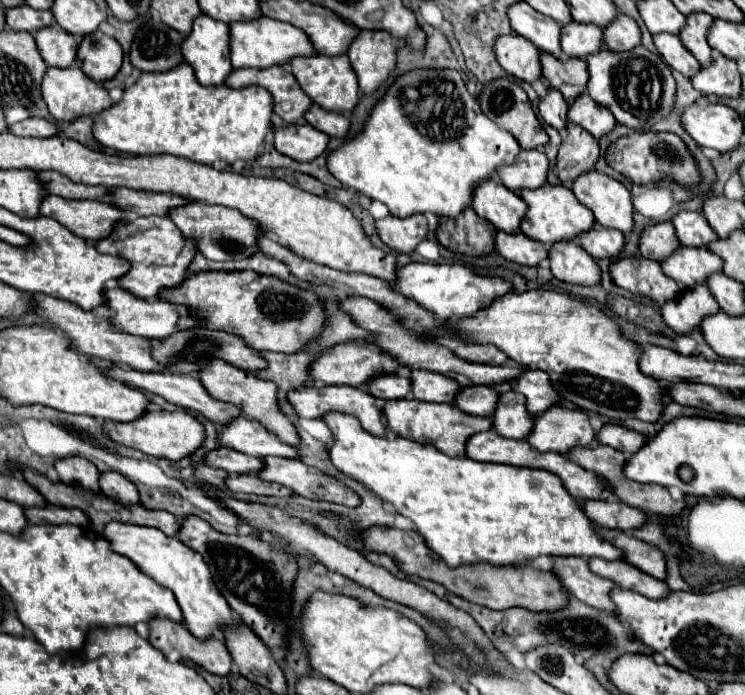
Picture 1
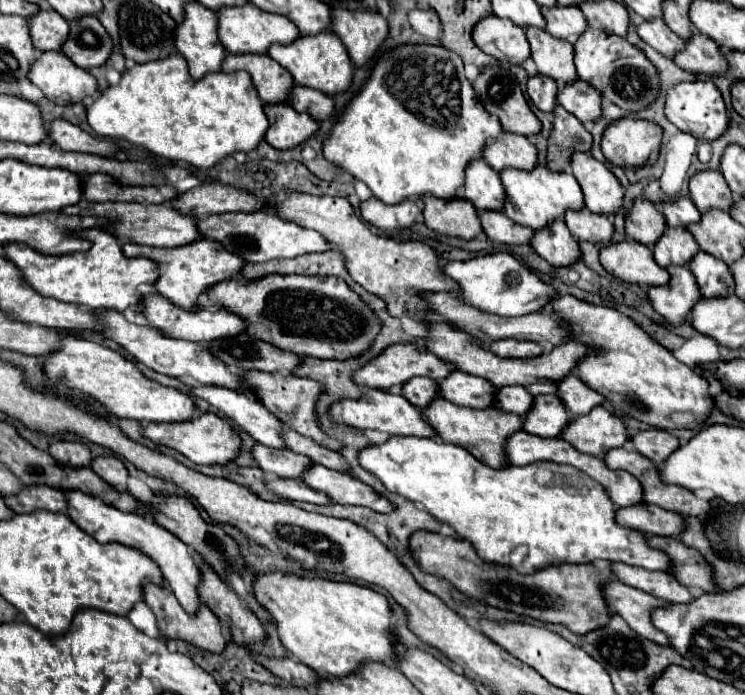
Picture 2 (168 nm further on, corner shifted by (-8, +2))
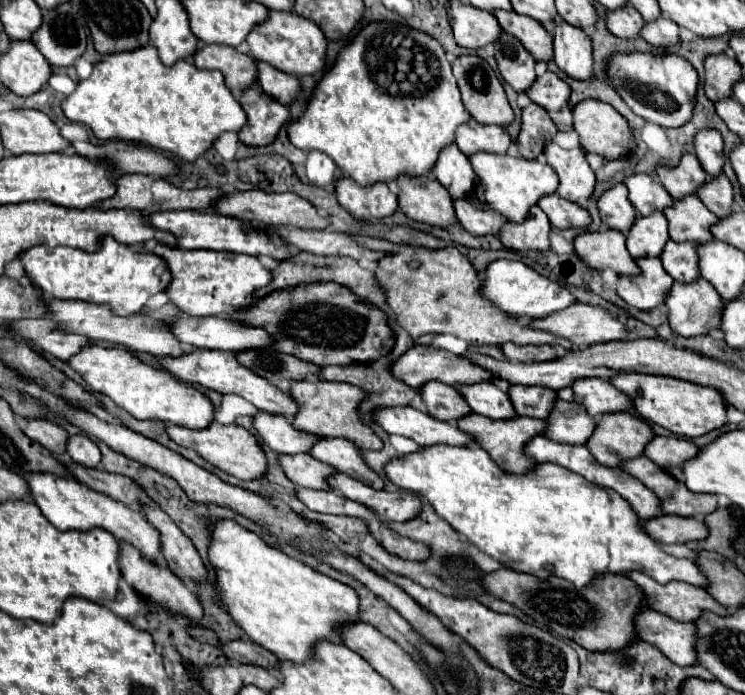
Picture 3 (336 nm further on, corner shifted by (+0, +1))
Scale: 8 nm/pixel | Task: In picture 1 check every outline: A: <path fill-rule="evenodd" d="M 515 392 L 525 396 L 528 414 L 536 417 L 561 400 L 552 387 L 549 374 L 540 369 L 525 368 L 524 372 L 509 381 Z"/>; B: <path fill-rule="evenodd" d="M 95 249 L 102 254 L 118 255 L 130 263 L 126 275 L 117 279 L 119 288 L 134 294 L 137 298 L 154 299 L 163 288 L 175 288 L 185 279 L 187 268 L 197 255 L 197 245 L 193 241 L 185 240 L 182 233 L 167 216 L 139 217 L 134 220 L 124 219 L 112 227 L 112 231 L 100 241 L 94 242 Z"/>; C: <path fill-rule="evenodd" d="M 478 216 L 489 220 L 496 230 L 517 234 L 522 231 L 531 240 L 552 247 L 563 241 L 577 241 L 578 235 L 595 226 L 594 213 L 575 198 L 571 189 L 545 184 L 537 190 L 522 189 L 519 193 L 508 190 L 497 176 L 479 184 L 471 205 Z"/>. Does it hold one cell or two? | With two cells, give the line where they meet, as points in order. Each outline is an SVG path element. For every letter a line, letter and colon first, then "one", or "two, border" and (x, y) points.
A: one
B: one
C: two, border (519, 193), (526, 205), (525, 216), (521, 220), (521, 230)

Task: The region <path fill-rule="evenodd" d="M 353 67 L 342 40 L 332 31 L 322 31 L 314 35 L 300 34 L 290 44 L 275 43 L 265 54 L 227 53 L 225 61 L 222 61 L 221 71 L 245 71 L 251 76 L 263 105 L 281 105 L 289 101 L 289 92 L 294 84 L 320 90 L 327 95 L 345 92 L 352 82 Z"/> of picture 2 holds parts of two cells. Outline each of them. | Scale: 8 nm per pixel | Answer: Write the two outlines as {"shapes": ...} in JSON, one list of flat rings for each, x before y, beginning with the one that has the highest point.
{"shapes":[[[322,31,314,35,300,34,290,44,271,45,267,53,270,58,290,72,295,84,320,90,323,94,333,95,345,92,352,82,354,65,342,40,332,31]],[[227,53,222,61,221,71,234,73,245,71,251,76,258,98,263,105,281,105,289,101,289,92,294,80,290,72,265,54]]]}

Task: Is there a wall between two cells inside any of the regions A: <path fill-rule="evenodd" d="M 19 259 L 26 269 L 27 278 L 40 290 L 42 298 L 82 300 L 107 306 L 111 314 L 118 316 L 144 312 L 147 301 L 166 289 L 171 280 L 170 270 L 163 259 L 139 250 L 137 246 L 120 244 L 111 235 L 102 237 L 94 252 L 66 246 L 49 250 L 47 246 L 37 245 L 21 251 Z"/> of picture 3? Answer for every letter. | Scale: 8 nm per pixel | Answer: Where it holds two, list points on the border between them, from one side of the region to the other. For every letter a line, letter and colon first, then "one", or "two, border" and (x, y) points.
A: one

